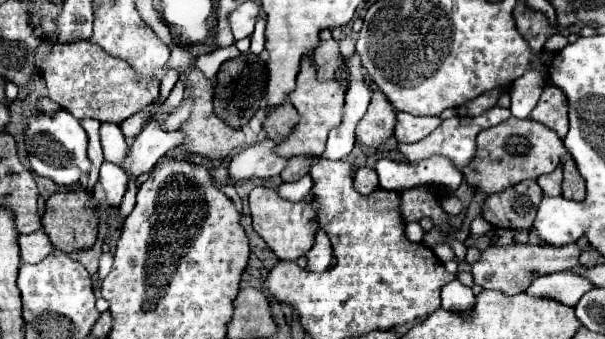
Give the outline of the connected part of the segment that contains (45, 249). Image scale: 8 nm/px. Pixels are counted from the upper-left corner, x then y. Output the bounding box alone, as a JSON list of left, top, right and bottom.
[18,230,54,264]

